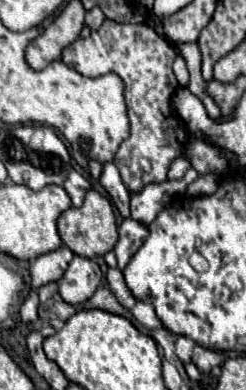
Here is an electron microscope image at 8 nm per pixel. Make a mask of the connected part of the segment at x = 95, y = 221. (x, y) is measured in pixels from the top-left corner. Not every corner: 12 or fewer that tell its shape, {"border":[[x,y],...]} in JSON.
{"border":[[88,189],[60,215],[58,233],[92,259],[118,241],[112,203]]}

